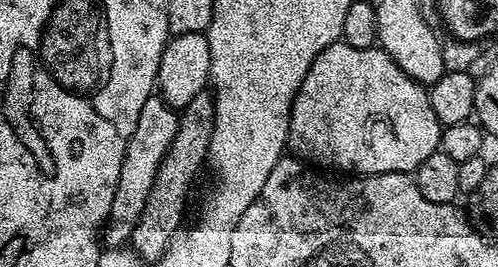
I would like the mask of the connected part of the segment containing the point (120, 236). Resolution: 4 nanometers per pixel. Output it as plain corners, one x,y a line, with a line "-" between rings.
152,95
148,103
144,103
140,111
140,119
136,119
136,131
132,131
132,139
128,139
128,151
124,151
120,183
116,187
108,224
104,229
104,241
107,246
122,247
131,240
134,226
137,225
138,217
144,211
144,205
152,191
162,157
172,147
172,141
176,139
178,118
179,114
171,109
161,96

